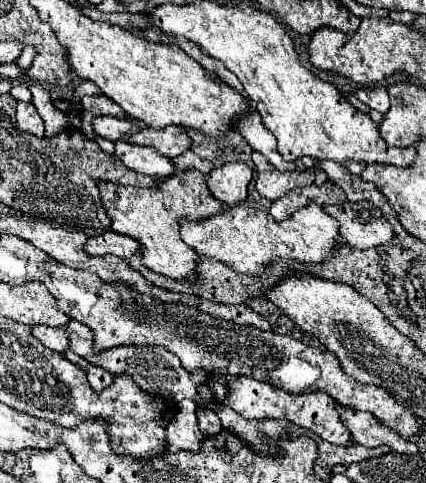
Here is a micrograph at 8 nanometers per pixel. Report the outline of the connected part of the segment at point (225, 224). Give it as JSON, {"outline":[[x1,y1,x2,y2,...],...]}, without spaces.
{"outline":[[309,204,297,210,283,222,275,222,263,210,245,206,225,208,223,214,215,214,205,222,189,222,187,218,181,218,181,238,187,246,191,246,197,254,217,258,233,266,241,274,263,272,273,258,297,262,321,262,333,250,333,246,337,246,335,240,335,236,339,234,337,228,339,226,335,218,329,216,325,208,317,204]]}

